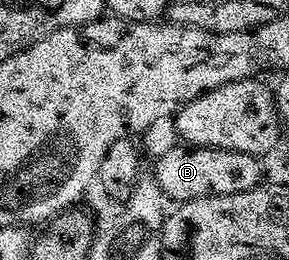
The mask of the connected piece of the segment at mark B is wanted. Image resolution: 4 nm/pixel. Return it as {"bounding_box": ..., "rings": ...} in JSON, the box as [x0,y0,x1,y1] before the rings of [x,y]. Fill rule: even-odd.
{"bounding_box":[152,146,263,203],"rings":[[[174,146],[162,156],[155,158],[152,168],[163,196],[178,203],[189,199],[199,199],[205,195],[227,195],[237,191],[247,191],[263,182],[259,156],[225,151],[219,147]]]}

